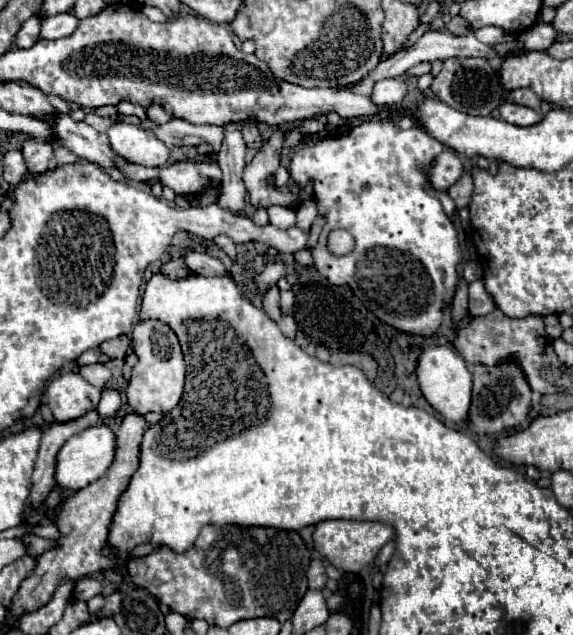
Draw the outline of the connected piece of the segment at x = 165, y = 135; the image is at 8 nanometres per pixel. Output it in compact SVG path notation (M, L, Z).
M121 116L119 120L153 130L169 148L209 144L215 152L219 152L225 138L225 126L209 126L209 124L195 126L195 124L189 124L179 118L173 118L171 122L167 122L163 126L157 126L153 120L139 120L137 116L129 116L129 118Z

